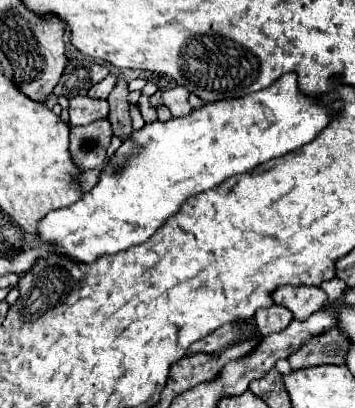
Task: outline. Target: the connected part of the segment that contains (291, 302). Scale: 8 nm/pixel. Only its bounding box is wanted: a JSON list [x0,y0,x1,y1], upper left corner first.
[271,287,327,319]

